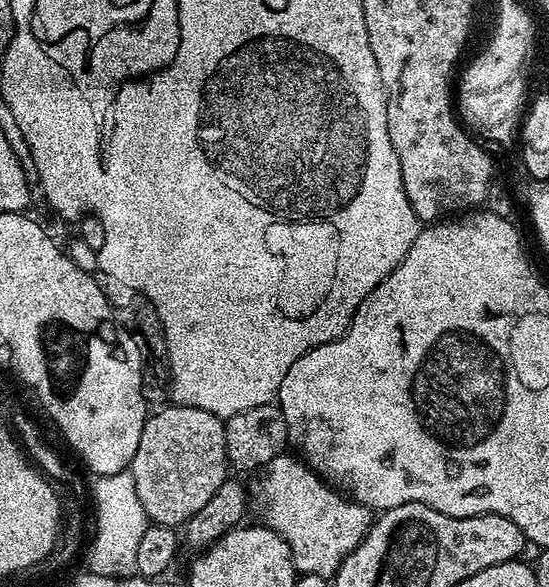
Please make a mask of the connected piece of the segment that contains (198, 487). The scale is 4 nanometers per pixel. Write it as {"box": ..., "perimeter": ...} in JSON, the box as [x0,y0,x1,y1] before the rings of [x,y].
{"box":[130,404,230,528],"perimeter":[[[168,404],[160,409],[164,408],[165,410],[160,410],[157,414],[155,411],[145,422],[142,440],[138,440],[138,452],[134,452],[130,473],[134,488],[138,492],[138,500],[142,500],[142,508],[149,523],[180,528],[195,514],[202,512],[202,507],[210,500],[210,496],[214,496],[214,492],[218,492],[222,483],[229,477],[230,467],[224,435],[225,419],[193,406]]]}

